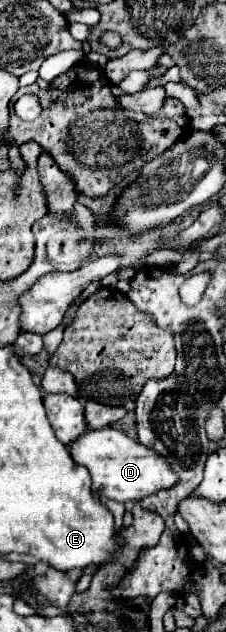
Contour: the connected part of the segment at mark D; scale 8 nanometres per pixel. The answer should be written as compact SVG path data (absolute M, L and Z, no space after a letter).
M104 427L104 429L86 429L84 435L74 439L68 445L68 451L74 463L84 465L92 477L92 493L96 499L114 499L114 501L134 501L142 499L158 489L172 487L176 483L176 475L170 465L152 449L140 445L136 439L130 439L126 433Z

